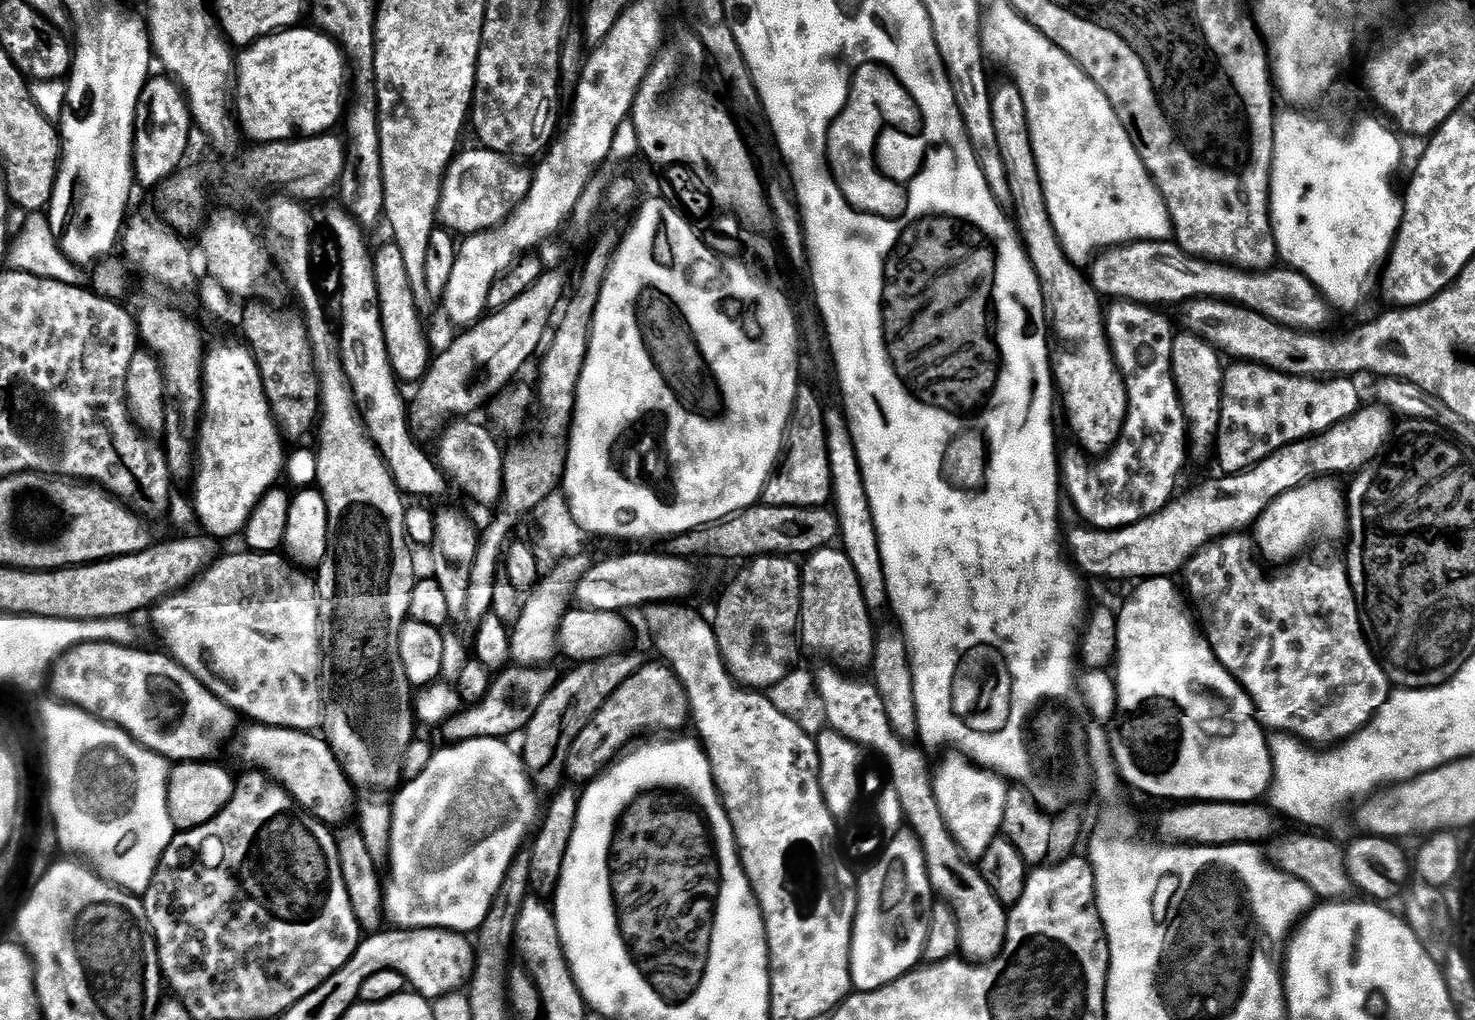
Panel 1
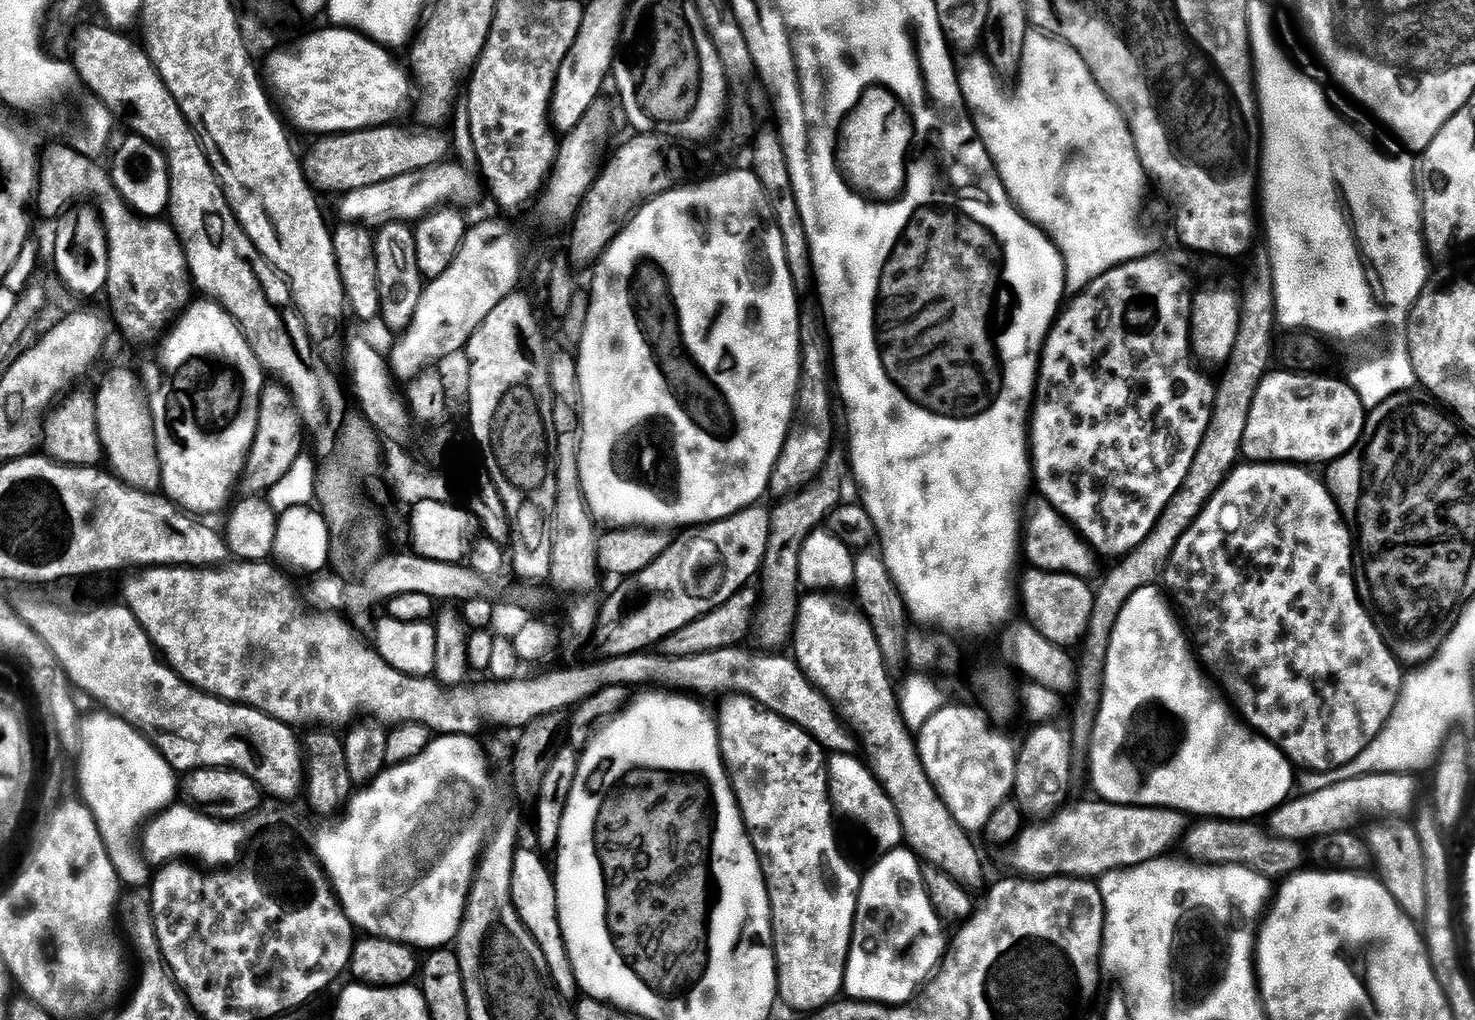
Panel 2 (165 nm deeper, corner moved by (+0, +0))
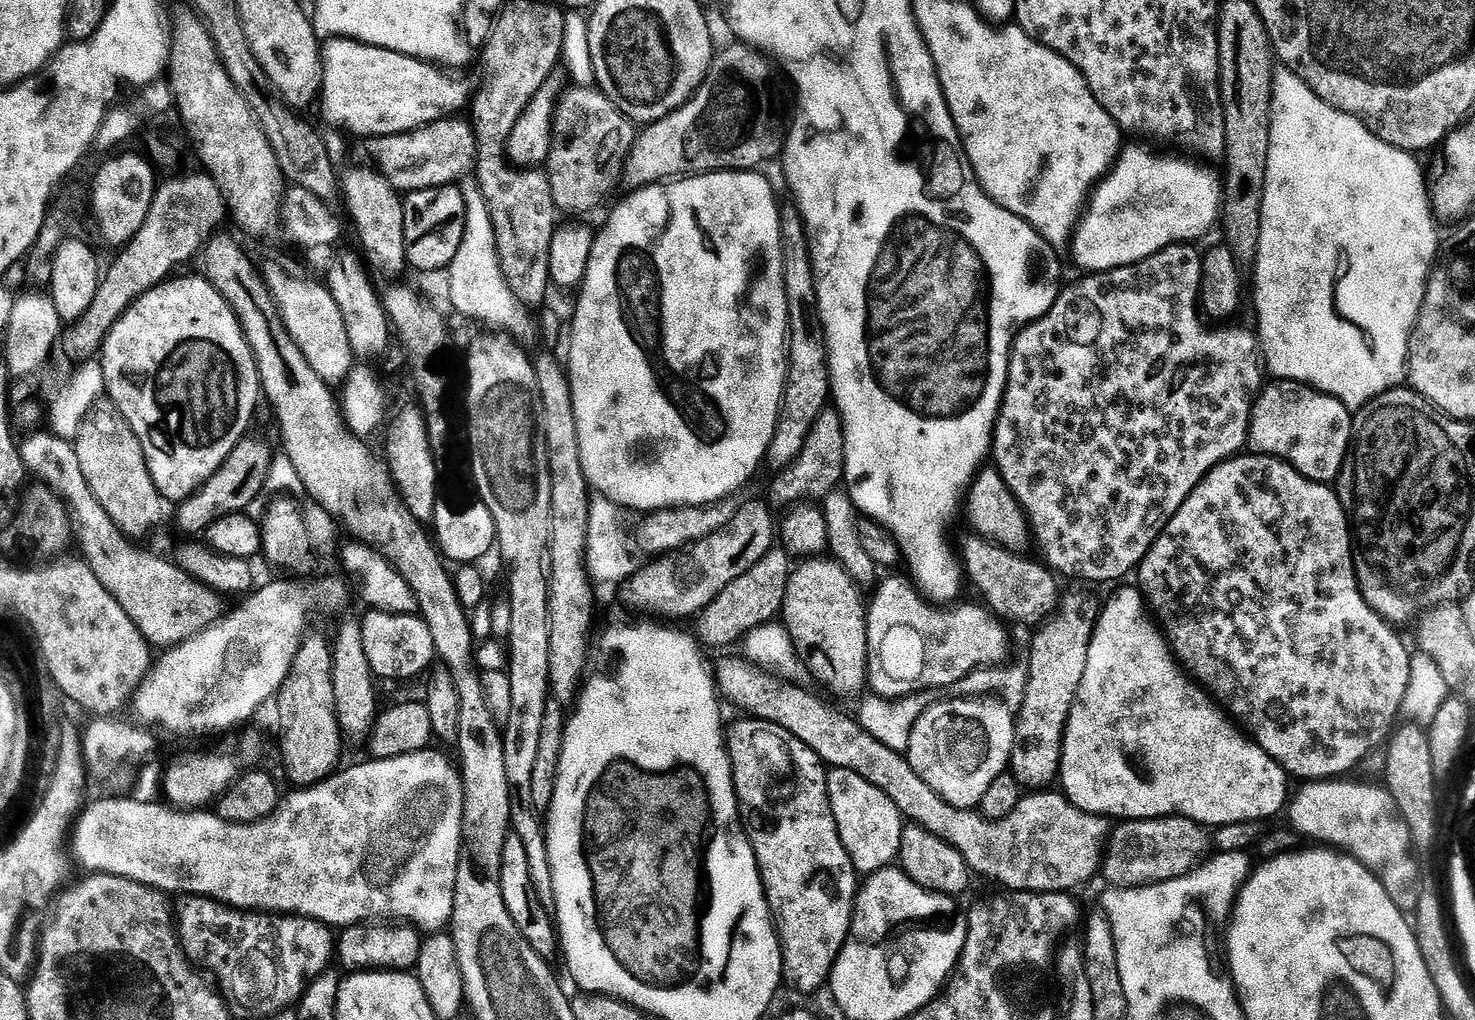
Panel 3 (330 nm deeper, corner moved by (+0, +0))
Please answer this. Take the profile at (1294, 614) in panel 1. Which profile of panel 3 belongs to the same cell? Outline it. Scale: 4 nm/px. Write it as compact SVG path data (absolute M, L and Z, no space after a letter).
M1241 454L1226 460L1213 468L1208 477L1189 494L1178 514L1174 514L1172 521L1165 526L1164 533L1152 543L1138 569L1138 587L1146 597L1147 607L1158 621L1168 647L1185 673L1207 689L1237 721L1240 719L1243 731L1255 744L1270 754L1270 758L1274 758L1274 762L1278 762L1289 777L1296 779L1297 776L1300 782L1343 777L1351 773L1348 772L1351 768L1358 767L1380 743L1381 747L1389 739L1397 723L1396 715L1400 708L1405 707L1412 666L1410 651L1392 629L1393 625L1369 606L1365 593L1361 591L1350 516L1332 490L1329 485L1307 480L1291 464L1275 456Z

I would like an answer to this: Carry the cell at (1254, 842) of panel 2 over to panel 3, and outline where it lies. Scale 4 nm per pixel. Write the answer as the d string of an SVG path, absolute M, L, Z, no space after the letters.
M1160 816L1156 820L1124 820L1111 829L1104 850L1102 876L1112 883L1113 889L1145 888L1151 884L1170 882L1174 878L1182 878L1193 871L1205 859L1210 848L1210 836L1205 825L1184 816Z

